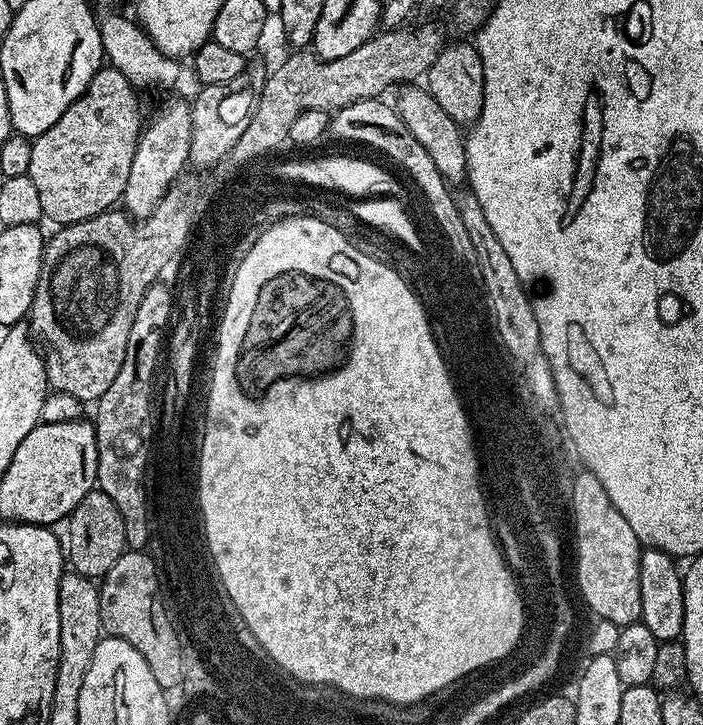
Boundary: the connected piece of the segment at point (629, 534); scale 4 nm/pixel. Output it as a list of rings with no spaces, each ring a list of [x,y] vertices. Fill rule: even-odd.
[[[592,472],[583,478],[578,496],[578,514],[570,516],[572,526],[580,527],[581,535],[576,539],[576,584],[584,604],[593,612],[593,617],[614,622],[618,625],[634,624],[639,621],[642,610],[642,590],[638,582],[638,566],[642,545],[639,538],[630,530],[630,522],[618,514],[614,502],[602,490],[602,484]]]

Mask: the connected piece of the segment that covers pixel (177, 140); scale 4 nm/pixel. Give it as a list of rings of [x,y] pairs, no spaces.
[[[172,100],[152,121],[147,121],[141,131],[140,141],[134,150],[134,162],[130,165],[130,178],[126,178],[126,190],[122,197],[123,211],[137,221],[155,210],[158,202],[181,179],[180,171],[189,167],[188,155],[192,142],[192,104],[184,100]]]

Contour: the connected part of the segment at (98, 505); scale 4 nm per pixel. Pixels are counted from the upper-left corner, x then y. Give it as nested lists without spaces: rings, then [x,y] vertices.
[[[90,490],[74,506],[66,521],[66,560],[71,571],[78,576],[102,578],[118,562],[118,558],[126,550],[126,531],[123,529],[123,516],[118,512],[109,495],[99,490]]]

